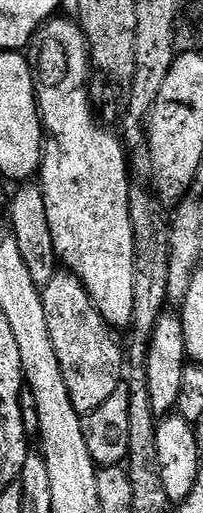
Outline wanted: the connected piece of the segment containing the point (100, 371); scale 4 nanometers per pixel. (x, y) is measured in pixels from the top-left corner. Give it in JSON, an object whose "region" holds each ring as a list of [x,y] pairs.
{"region":[[[58,272],[50,284],[42,287],[44,307],[46,308],[46,325],[50,328],[50,340],[54,340],[54,353],[58,355],[58,365],[62,367],[62,380],[66,380],[66,392],[70,392],[70,404],[81,416],[94,412],[114,392],[114,388],[122,385],[126,374],[126,354],[122,349],[112,327],[106,324],[102,312],[98,308],[82,280],[76,274]]]}

